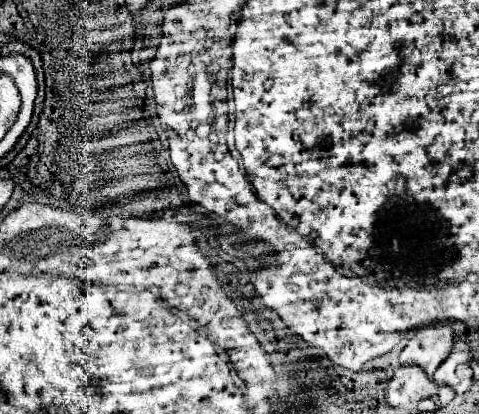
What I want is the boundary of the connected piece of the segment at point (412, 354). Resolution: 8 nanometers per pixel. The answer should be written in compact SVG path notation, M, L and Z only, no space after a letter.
M434 325L418 331L416 337L400 353L400 363L414 363L426 371L426 375L434 375L442 359L450 355L454 331L448 325Z

